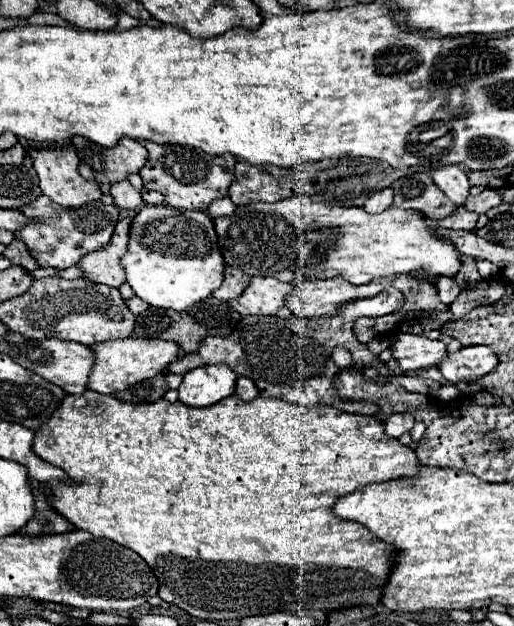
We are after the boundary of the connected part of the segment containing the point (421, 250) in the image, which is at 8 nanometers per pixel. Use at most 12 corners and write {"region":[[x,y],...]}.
{"region":[[297,193],[215,217],[227,265],[353,285],[459,253],[425,217]]}

